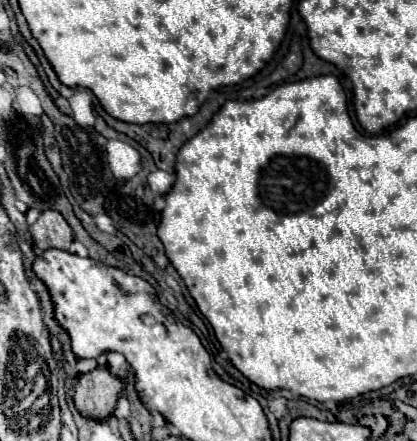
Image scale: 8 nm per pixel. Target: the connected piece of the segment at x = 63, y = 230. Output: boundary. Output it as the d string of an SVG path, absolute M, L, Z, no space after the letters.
M44 210L40 218L30 226L30 234L34 238L36 248L40 250L48 248L68 250L74 240L72 228L58 210Z

